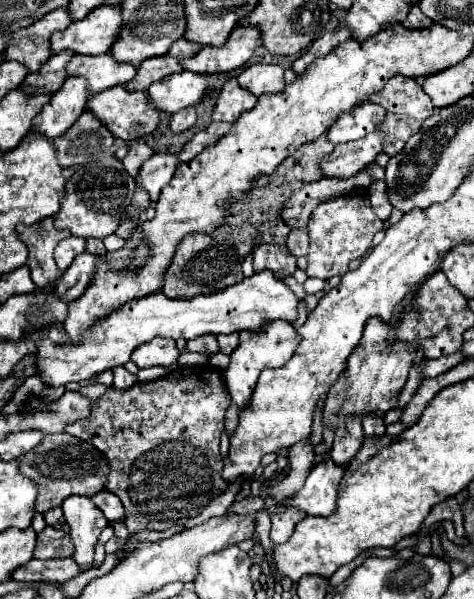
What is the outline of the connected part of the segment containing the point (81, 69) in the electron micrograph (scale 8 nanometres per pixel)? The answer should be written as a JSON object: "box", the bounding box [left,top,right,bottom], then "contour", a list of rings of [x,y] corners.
{"box":[67,54,135,94],"contour":[[[111,54],[103,56],[73,56],[67,64],[69,76],[85,76],[89,94],[103,92],[107,88],[127,84],[135,74],[135,66],[117,62]]]}

